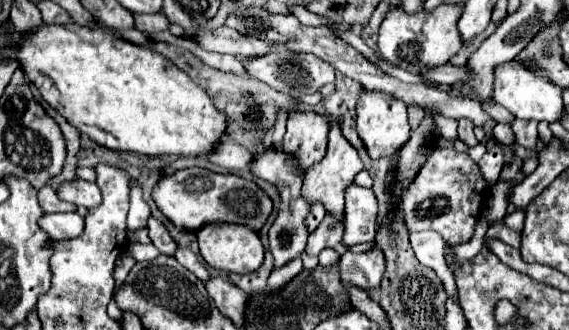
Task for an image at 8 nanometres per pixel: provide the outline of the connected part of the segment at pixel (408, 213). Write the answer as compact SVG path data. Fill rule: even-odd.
M451 144L441 146L429 156L429 160L401 194L405 226L409 232L435 230L451 246L469 242L473 238L485 194L487 182L467 152L455 152Z

